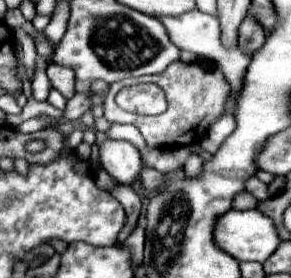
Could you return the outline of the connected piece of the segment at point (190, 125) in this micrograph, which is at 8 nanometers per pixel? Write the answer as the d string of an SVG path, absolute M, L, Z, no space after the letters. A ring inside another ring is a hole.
M172 62L162 74L156 76L146 76L146 78L134 78L134 82L114 82L110 86L110 92L106 94L106 102L104 102L104 118L110 122L118 122L118 124L134 124L148 146L184 146L190 142L182 142L182 134L190 132L190 134L204 134L208 130L208 126L212 126L216 122L216 118L224 112L226 108L226 98L230 96L230 86L224 82L222 72L212 66L212 68L202 68L200 64L184 64L184 62ZM136 82L152 82L156 86L160 86L166 92L168 98L168 110L160 116L138 116L138 114L130 114L124 112L122 108L118 108L114 104L114 96L118 94L120 88L124 86L132 86Z

